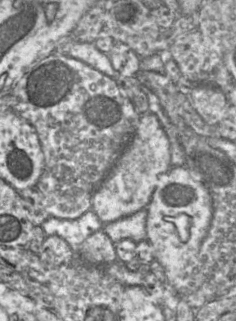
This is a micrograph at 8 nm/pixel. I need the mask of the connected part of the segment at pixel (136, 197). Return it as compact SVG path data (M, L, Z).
M150 111L139 118L132 138L95 190L91 210L104 222L112 222L146 209L162 175L172 168L170 142L157 116Z

